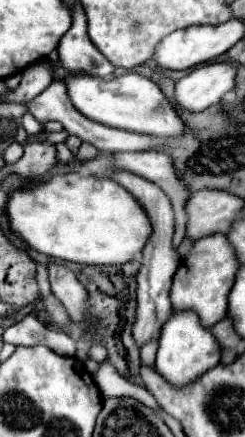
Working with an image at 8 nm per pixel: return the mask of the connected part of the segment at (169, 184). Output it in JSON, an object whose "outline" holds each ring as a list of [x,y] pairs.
{"outline":[[[133,151],[133,153],[115,153],[115,155],[99,155],[97,159],[93,161],[87,161],[85,163],[89,167],[89,171],[95,175],[95,173],[101,173],[101,175],[107,175],[111,173],[111,169],[131,169],[133,173],[139,173],[141,177],[157,183],[165,195],[171,199],[171,205],[173,205],[173,211],[175,211],[175,235],[173,235],[173,249],[177,249],[185,237],[185,231],[187,231],[187,211],[185,211],[185,205],[191,197],[187,185],[177,177],[177,169],[173,165],[173,159],[163,153],[163,151]]]}

